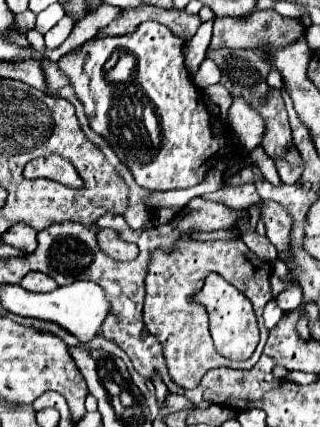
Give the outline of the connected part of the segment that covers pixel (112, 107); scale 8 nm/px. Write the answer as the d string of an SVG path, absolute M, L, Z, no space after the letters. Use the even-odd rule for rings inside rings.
M144 22L138 26L136 32L126 34L126 36L88 40L80 48L72 50L70 54L64 54L58 62L60 70L68 76L80 102L84 104L92 130L108 140L108 144L114 148L116 156L124 164L142 166L144 168L142 176L134 174L134 178L136 178L138 186L142 186L146 190L154 190L154 192L196 186L198 182L202 182L206 178L210 168L216 168L226 154L234 152L234 146L230 144L232 142L230 136L212 134L210 114L204 104L204 96L190 80L190 74L184 66L184 46L186 46L186 40L174 36L166 26L162 26L158 22ZM116 52L126 52L136 58L136 68L134 68L130 80L124 84L110 82L106 78L106 72L118 60Z

